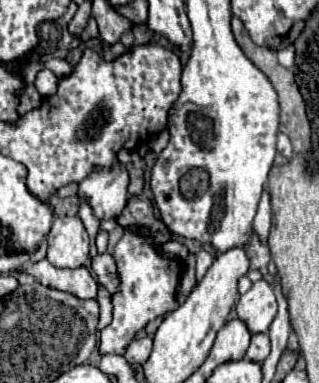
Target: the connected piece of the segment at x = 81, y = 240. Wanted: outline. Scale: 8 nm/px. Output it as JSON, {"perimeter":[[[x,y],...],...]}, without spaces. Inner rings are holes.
{"perimeter":[[[78,215],[56,217],[48,241],[48,261],[56,267],[80,267],[88,261],[90,237]]]}

